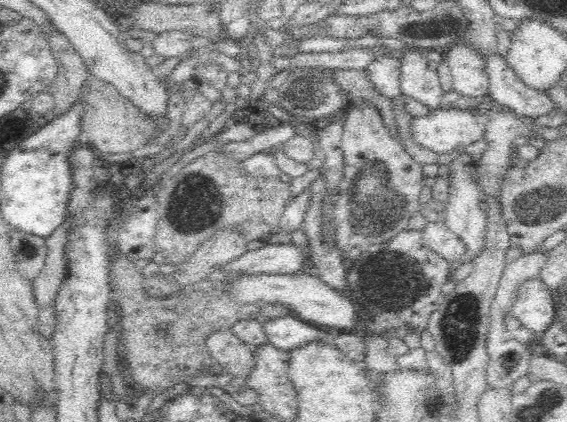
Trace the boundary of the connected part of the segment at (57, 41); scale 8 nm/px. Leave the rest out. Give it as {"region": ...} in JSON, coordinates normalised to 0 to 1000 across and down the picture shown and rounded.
{"region":[[[108,78],[83,83],[88,109],[95,116],[95,135],[102,152],[102,182],[88,211],[95,237],[90,277],[118,270],[143,225],[143,206],[152,192],[157,168],[145,137],[131,118],[123,97]]]}

